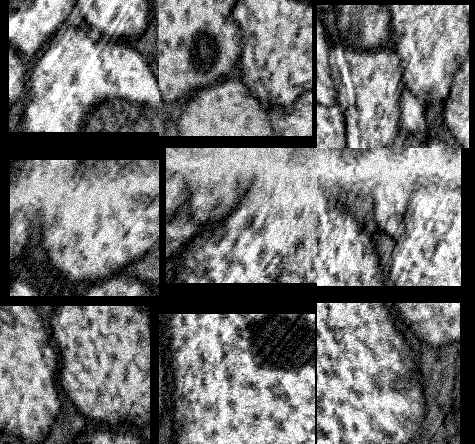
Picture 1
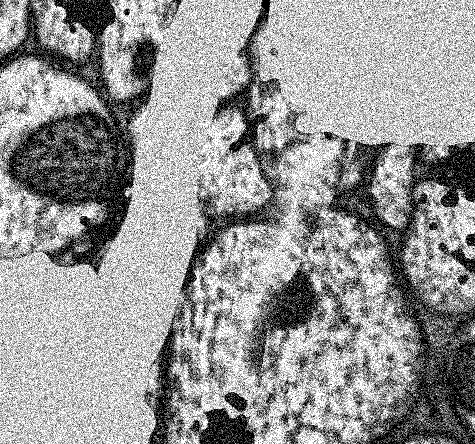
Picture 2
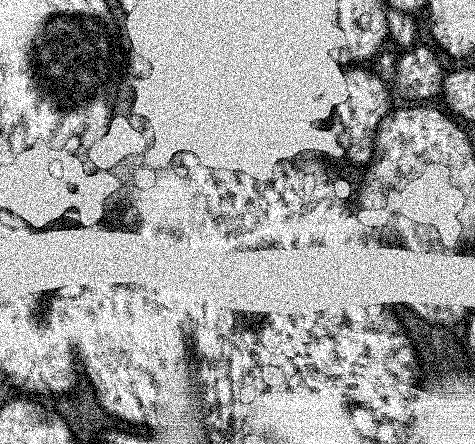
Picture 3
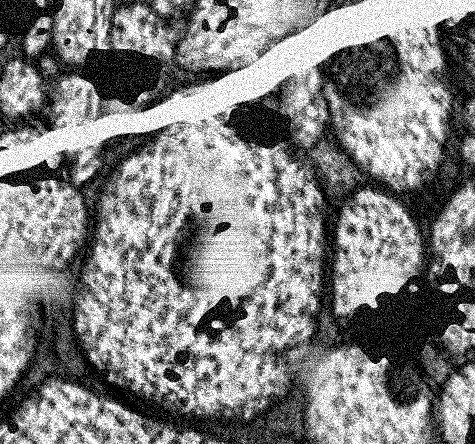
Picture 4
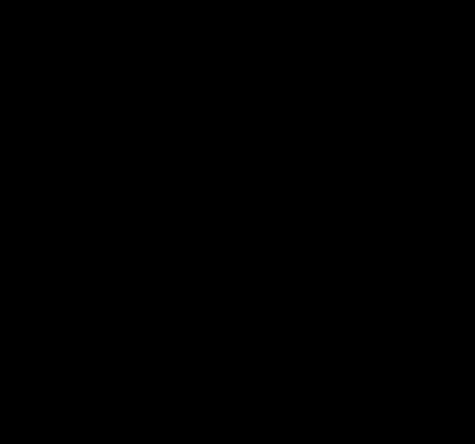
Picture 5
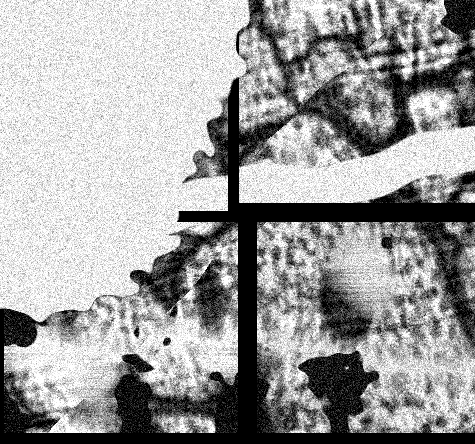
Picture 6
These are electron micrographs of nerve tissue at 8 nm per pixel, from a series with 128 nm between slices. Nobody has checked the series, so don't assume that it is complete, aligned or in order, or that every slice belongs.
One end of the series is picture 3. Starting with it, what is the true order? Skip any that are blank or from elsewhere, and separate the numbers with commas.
3, 6, 4, 1, 2

